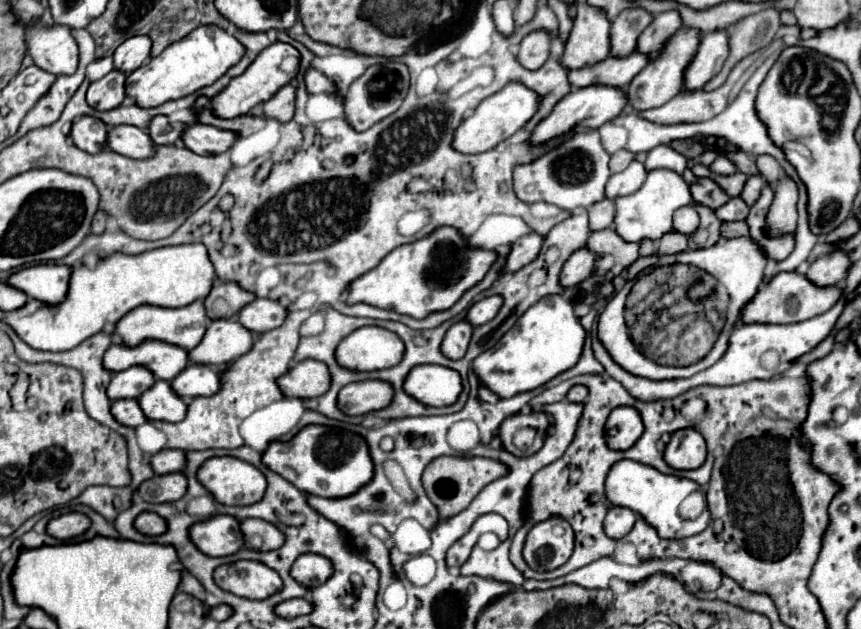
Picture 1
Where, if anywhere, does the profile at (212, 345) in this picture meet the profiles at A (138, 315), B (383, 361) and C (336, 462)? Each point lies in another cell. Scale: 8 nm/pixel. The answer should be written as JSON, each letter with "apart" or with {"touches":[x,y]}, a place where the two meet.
{"A":{"touches":[201,338]},"B":"apart","C":"apart"}

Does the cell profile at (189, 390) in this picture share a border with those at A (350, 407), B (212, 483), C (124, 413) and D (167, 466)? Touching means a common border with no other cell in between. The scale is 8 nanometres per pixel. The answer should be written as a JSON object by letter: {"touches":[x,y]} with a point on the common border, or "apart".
{"A":"apart","B":"apart","C":"apart","D":"apart"}

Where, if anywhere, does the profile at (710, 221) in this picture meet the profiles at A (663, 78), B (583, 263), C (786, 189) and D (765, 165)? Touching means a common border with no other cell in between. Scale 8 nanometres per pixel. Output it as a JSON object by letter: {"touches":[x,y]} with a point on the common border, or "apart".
{"A":"apart","B":"apart","C":"apart","D":"apart"}

